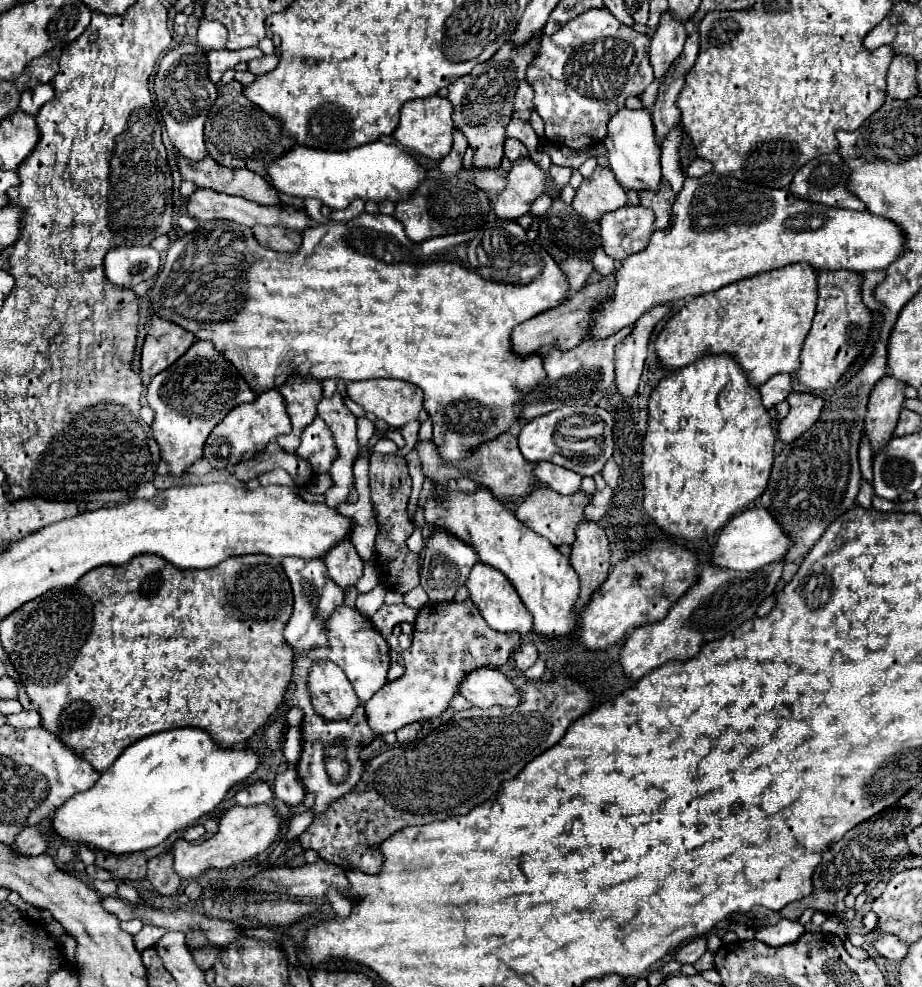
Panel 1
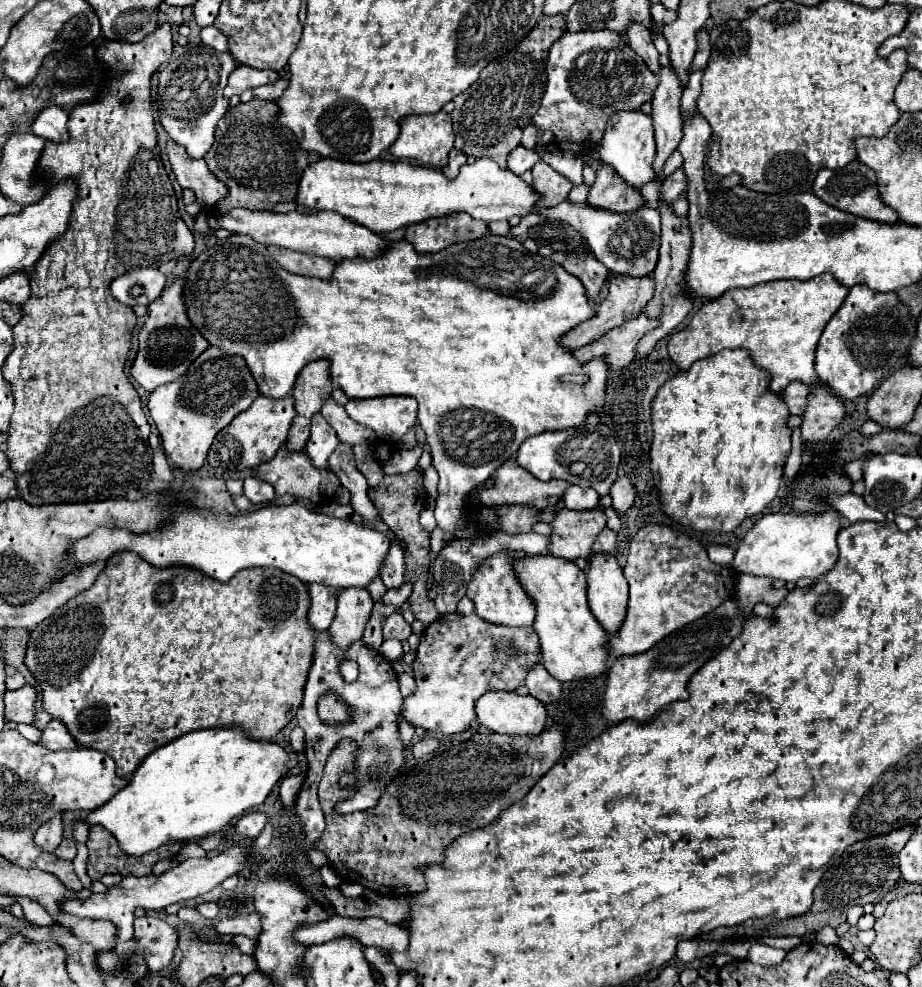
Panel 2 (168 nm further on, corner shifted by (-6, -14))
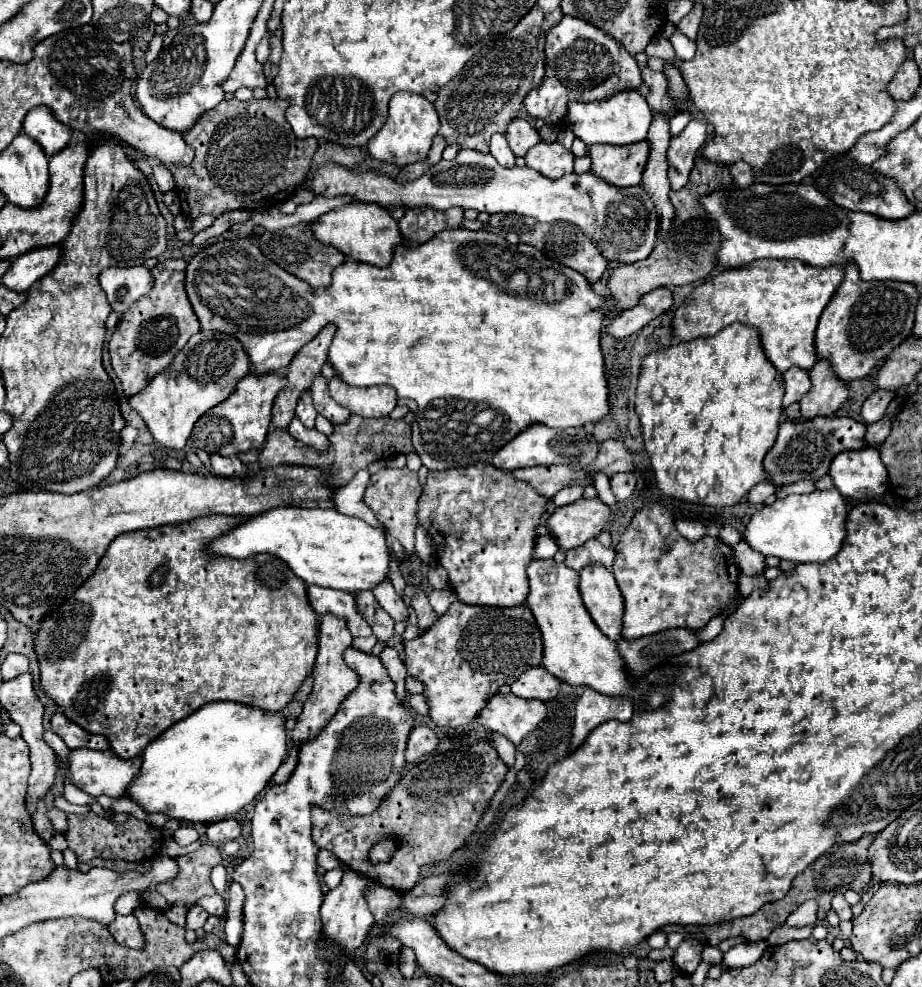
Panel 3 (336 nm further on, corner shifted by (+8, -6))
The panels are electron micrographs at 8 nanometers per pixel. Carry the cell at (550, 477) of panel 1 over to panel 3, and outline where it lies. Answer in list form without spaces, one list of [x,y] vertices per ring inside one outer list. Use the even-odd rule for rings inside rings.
[[[576,485],[564,487],[552,497],[552,501],[554,501],[556,507],[564,507],[564,505],[570,505],[570,503],[582,499],[582,493],[584,493],[584,487],[576,487]]]

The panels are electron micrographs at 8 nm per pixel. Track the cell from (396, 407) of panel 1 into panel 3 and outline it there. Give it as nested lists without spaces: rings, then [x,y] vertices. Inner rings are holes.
[[[334,375],[328,383],[330,387],[330,395],[334,401],[338,401],[340,405],[348,407],[350,413],[356,415],[364,415],[364,417],[388,417],[390,411],[396,407],[396,393],[392,387],[352,387],[348,383],[344,383],[342,379],[338,379],[338,375]]]

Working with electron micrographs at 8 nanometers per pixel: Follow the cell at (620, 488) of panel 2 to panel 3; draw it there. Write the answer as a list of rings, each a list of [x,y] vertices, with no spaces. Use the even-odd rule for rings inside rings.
[[[624,473],[614,475],[614,477],[610,479],[610,485],[612,485],[612,493],[616,495],[616,499],[618,499],[618,501],[628,499],[628,497],[632,495],[634,487],[636,487],[636,481],[638,481],[636,475],[624,475]]]

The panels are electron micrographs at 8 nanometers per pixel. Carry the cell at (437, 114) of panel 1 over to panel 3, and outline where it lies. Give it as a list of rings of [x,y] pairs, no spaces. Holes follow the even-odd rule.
[[[400,91],[390,101],[390,111],[384,127],[378,131],[378,135],[372,137],[372,141],[368,141],[368,153],[380,161],[396,163],[400,167],[408,163],[416,163],[420,159],[426,159],[432,139],[438,133],[438,127],[440,123],[436,109],[426,97]]]

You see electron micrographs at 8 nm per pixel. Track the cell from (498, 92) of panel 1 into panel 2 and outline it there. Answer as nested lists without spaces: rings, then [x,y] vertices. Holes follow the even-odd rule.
[[[558,15],[558,19],[542,19],[514,51],[482,69],[478,83],[454,99],[454,145],[464,145],[466,155],[474,155],[476,159],[488,157],[506,169],[506,157],[520,145],[522,129],[532,121],[540,107],[546,87],[548,49],[562,33],[564,17]]]

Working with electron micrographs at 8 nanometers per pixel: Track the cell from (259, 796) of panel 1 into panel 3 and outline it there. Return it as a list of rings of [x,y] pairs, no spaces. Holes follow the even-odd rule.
[[[222,819],[216,823],[210,823],[206,829],[206,839],[214,845],[222,845],[226,841],[232,841],[240,835],[240,823],[234,819]]]

